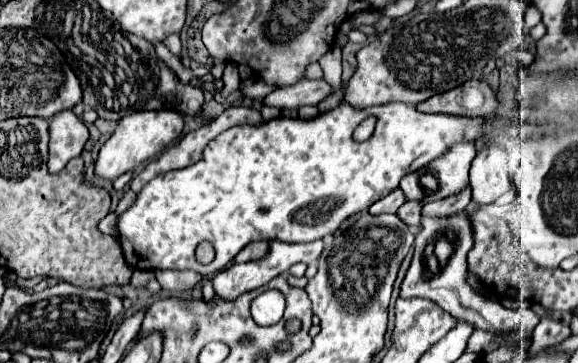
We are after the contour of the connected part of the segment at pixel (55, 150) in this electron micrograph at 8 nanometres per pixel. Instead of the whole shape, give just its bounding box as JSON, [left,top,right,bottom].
[48,109,88,173]

